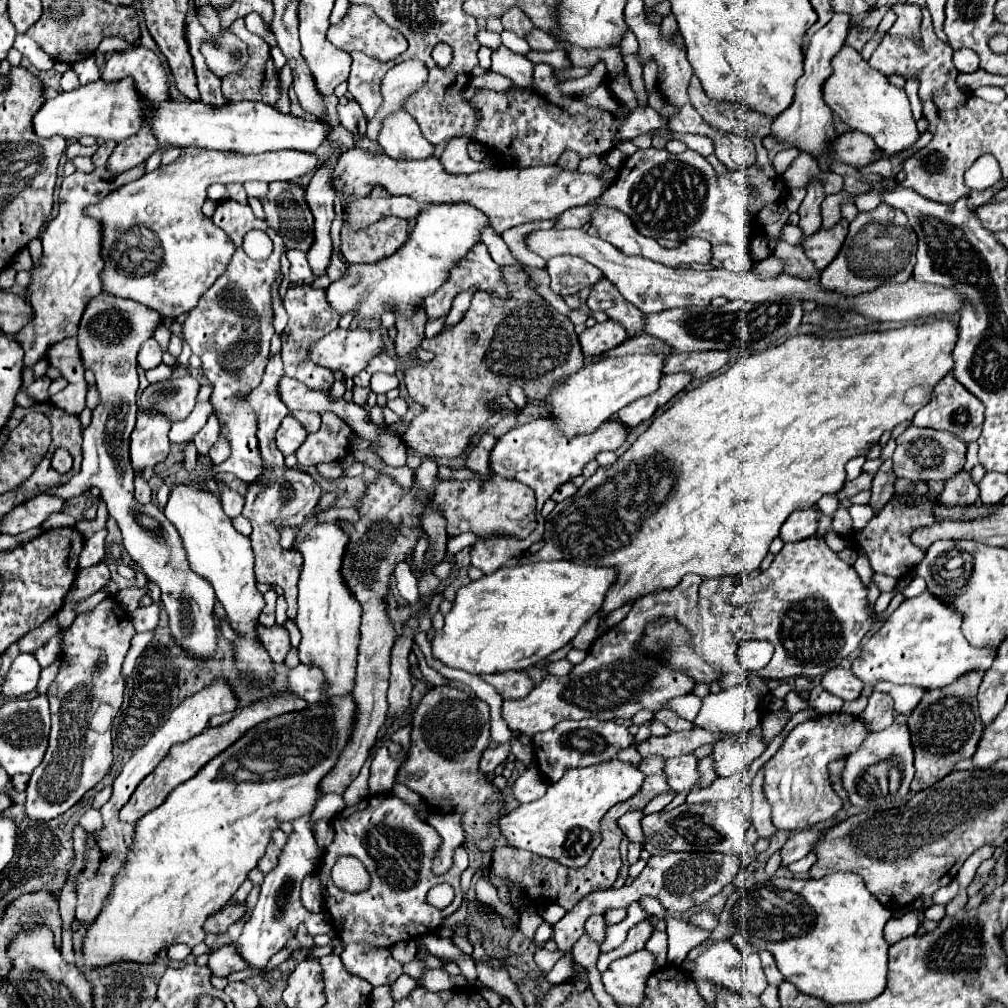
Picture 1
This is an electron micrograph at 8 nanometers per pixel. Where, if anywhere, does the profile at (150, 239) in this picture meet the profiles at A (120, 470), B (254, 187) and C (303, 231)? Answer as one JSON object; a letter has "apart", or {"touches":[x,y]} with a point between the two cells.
{"A":{"touches":[135,300]},"B":{"touches":[255,180]},"C":{"touches":[282,180]}}

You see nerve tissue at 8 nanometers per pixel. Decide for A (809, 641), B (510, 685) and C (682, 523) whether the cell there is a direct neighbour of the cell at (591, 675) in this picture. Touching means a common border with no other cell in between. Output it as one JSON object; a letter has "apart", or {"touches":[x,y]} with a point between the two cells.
{"A":{"touches":[697,597]},"B":{"touches":[523,696]},"C":{"touches":[670,587]}}

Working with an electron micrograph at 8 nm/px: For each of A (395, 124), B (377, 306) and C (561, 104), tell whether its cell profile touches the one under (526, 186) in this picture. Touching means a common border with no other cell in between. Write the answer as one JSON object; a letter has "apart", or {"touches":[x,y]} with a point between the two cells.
{"A":{"touches":[405,160]},"B":{"touches":[462,201]},"C":{"touches":[530,166]}}

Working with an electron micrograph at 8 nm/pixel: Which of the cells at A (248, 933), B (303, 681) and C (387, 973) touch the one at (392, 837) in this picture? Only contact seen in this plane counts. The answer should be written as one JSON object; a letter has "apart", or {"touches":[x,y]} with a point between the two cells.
{"A":{"touches":[330,920]},"B":"apart","C":{"touches":[367,943]}}

